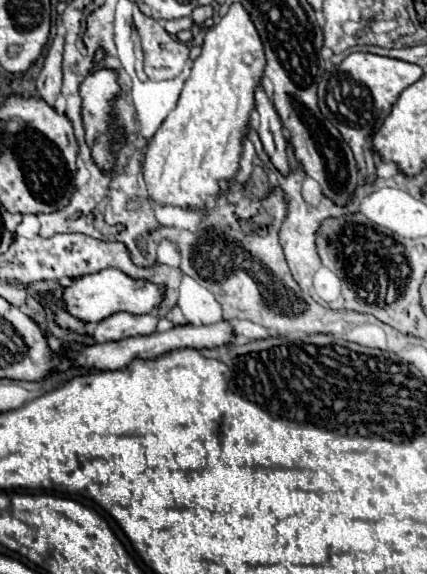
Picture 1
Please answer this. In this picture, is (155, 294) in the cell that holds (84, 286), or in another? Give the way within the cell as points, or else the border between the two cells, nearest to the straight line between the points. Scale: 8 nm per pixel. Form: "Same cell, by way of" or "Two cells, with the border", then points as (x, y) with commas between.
Same cell, by way of (123, 294)

